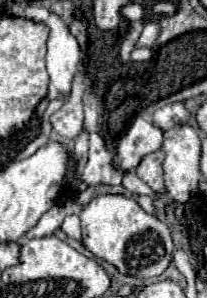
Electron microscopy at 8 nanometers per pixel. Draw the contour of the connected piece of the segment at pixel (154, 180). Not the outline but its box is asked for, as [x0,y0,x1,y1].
[135,150,167,196]

